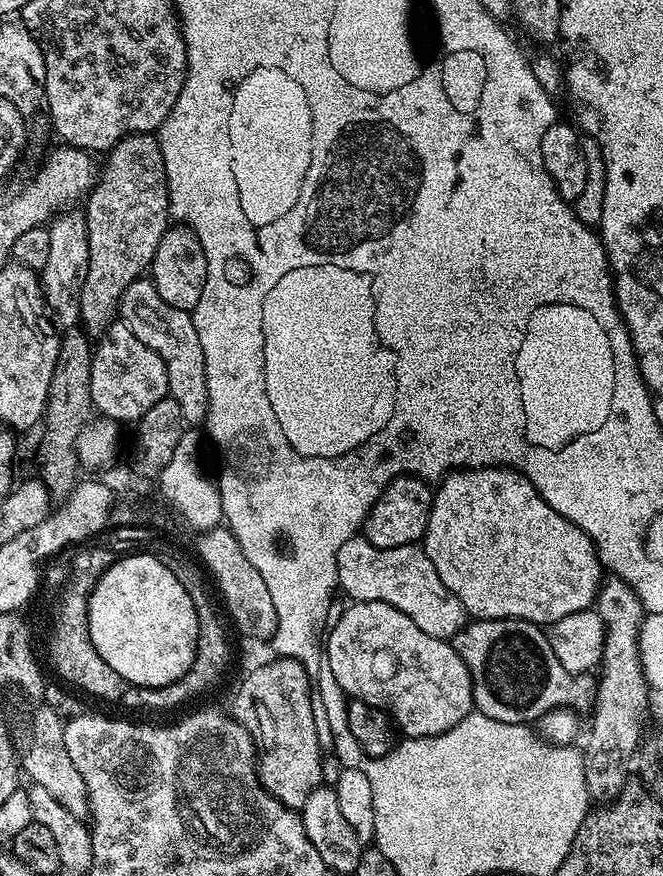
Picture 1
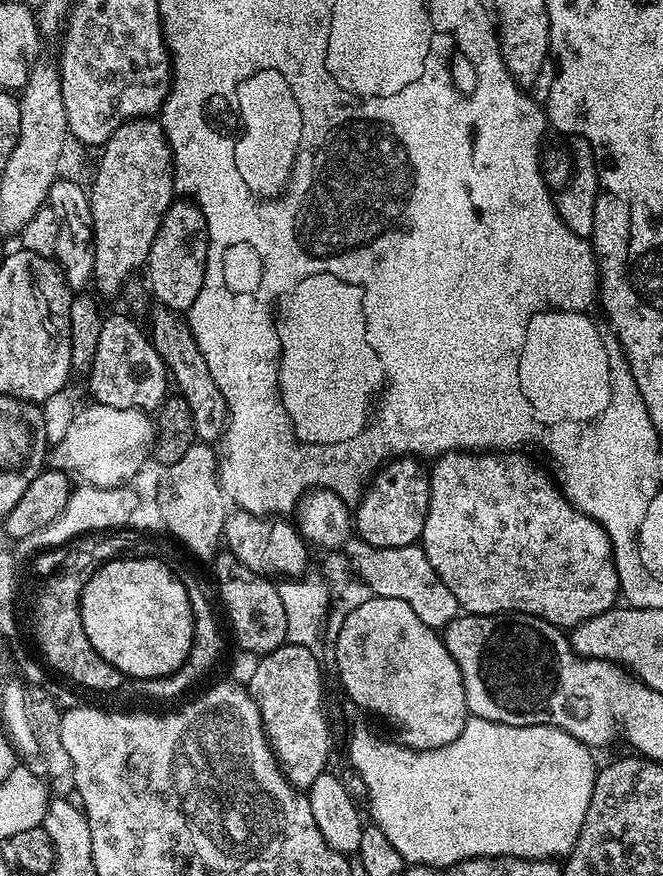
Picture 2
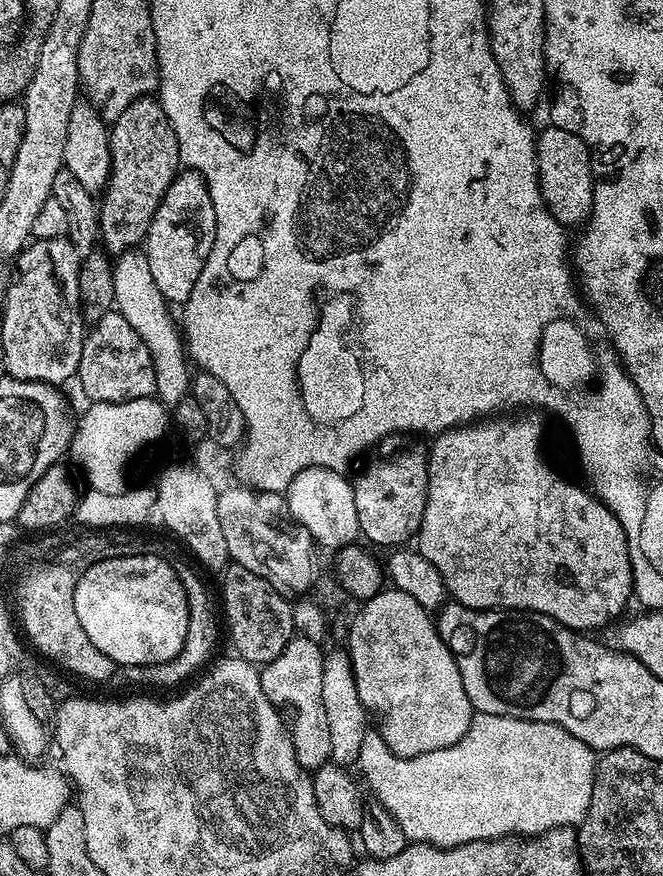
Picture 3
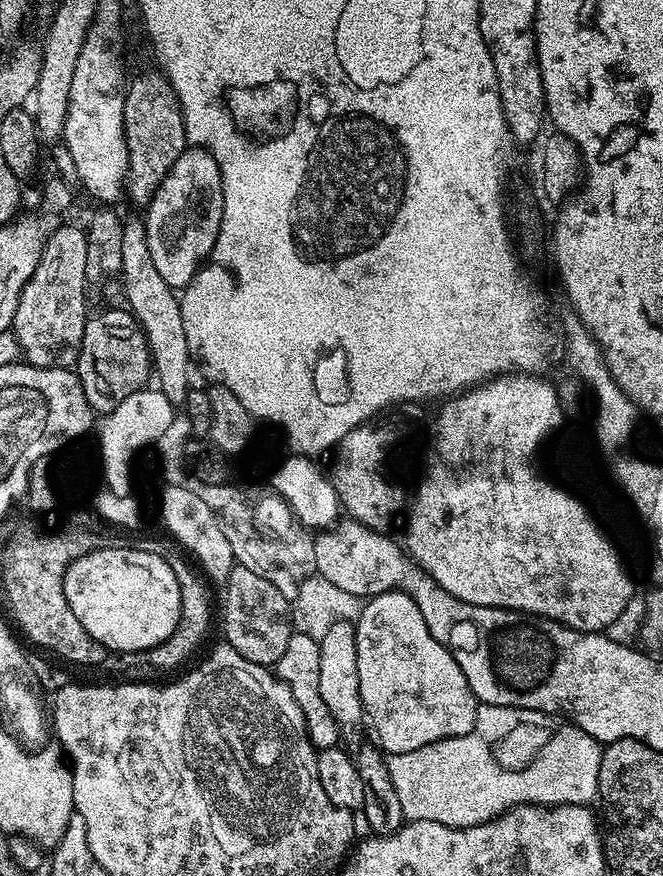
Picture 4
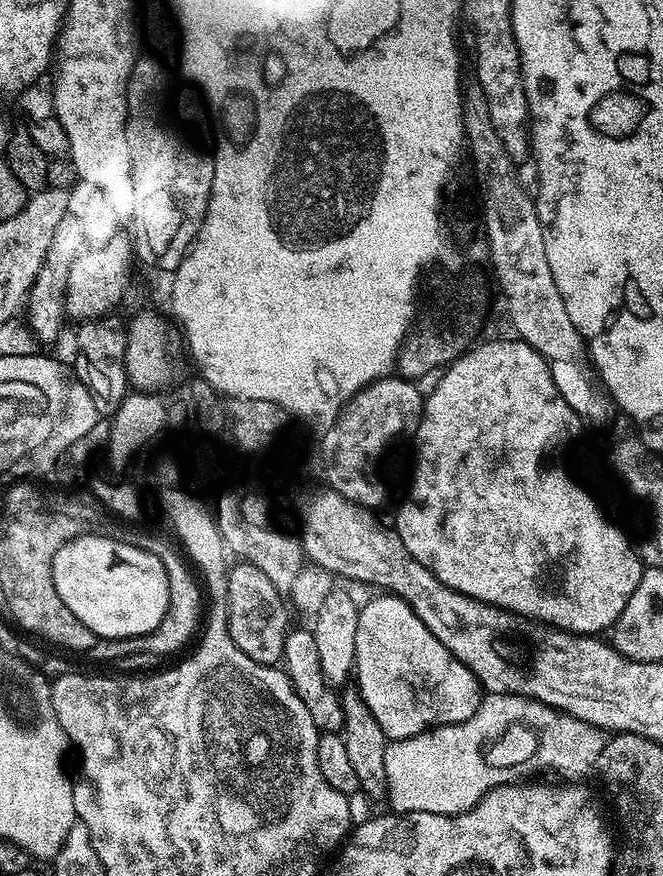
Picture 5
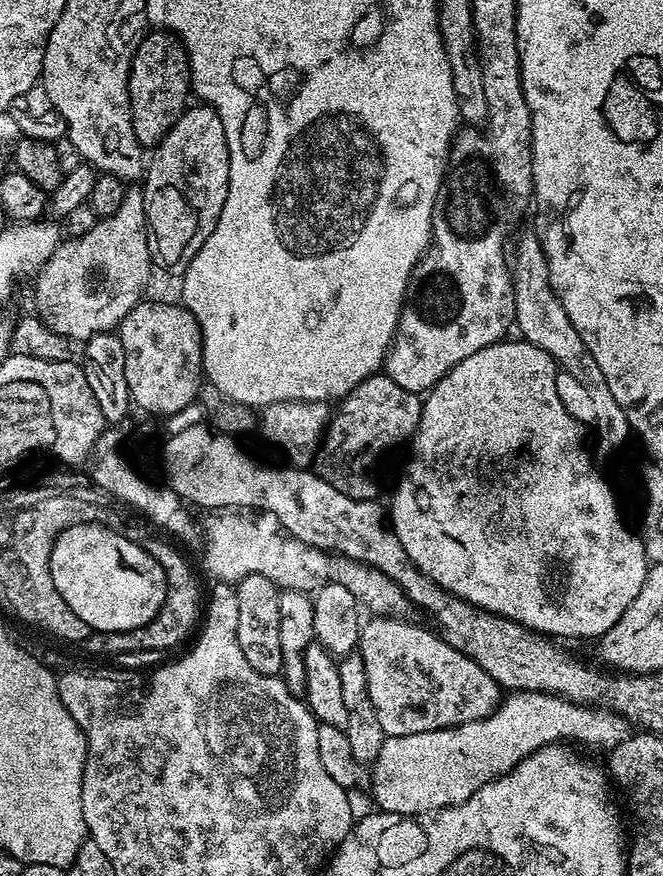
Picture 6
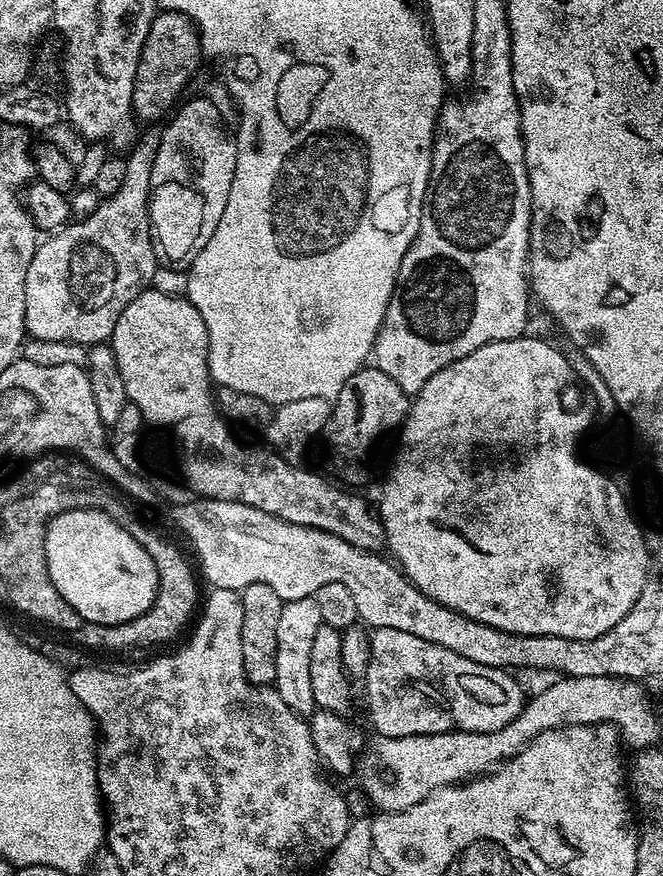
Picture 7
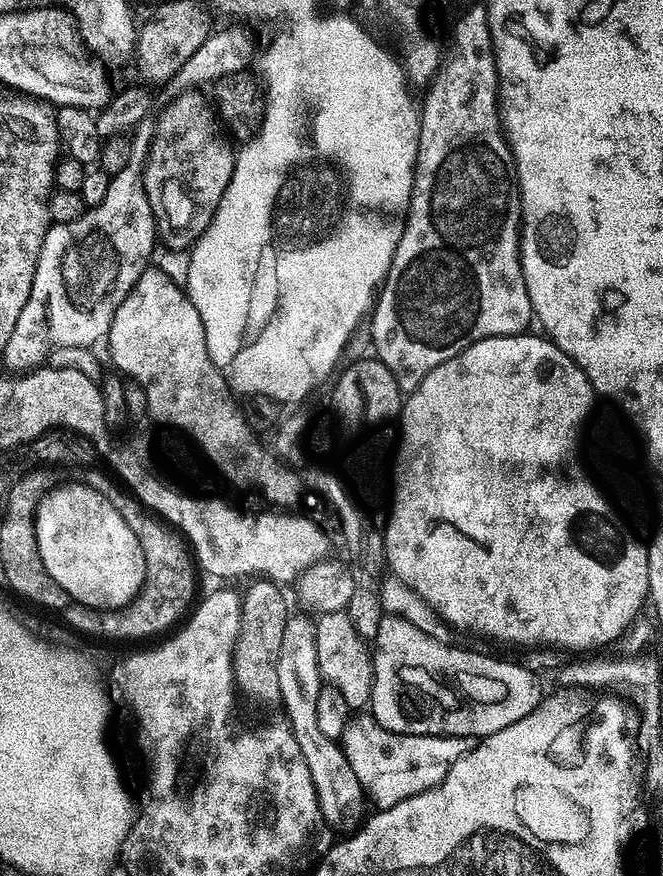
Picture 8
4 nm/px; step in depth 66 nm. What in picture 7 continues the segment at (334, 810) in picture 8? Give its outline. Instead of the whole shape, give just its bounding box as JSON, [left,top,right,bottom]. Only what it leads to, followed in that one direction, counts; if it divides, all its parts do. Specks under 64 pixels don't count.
[276,596,324,718]

